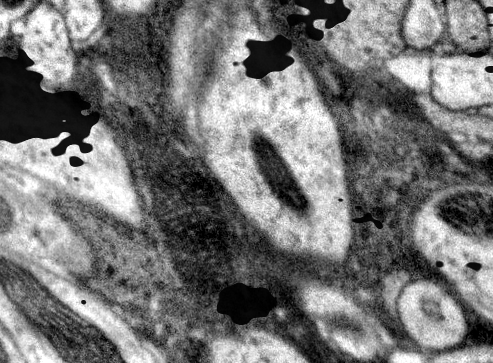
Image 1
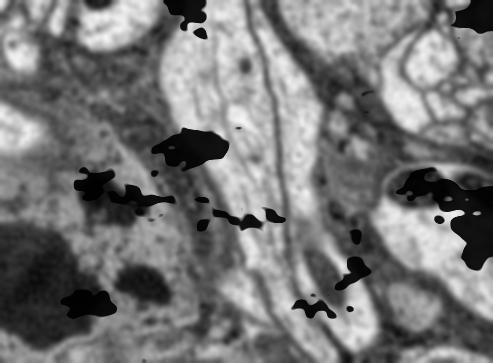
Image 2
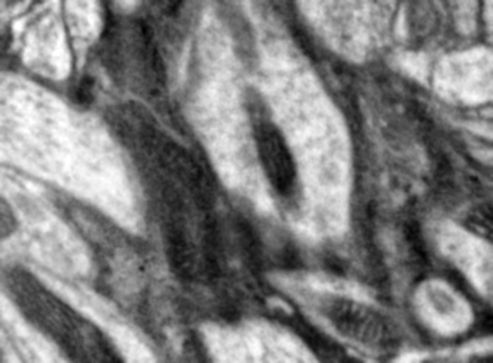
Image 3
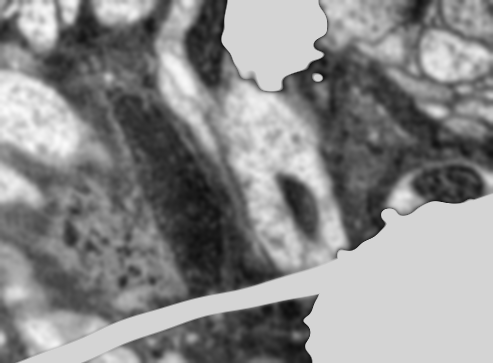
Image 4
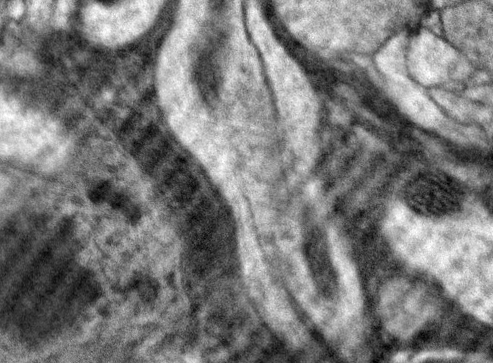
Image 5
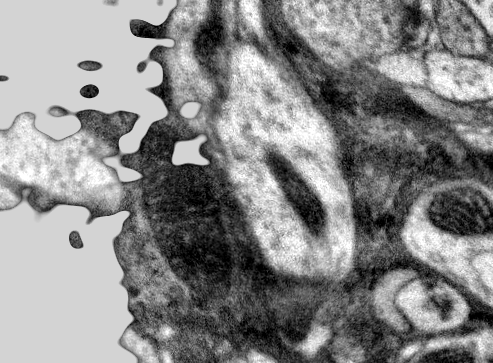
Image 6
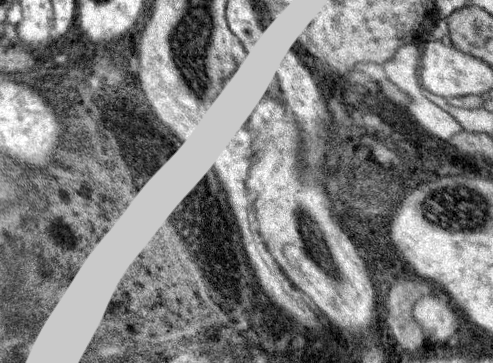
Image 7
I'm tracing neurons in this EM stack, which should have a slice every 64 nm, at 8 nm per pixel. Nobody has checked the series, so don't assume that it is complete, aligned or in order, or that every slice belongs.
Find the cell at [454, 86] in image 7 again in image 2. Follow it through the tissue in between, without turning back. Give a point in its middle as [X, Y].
[432, 60]

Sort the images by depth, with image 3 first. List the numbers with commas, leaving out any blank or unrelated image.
3, 1, 6, 4, 7, 5, 2

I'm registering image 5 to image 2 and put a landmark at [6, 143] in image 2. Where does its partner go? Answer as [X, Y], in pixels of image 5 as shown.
[9, 142]

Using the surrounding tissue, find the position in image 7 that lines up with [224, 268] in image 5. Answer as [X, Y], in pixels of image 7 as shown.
[244, 278]

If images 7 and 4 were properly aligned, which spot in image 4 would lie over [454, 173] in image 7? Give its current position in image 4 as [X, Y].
[438, 151]

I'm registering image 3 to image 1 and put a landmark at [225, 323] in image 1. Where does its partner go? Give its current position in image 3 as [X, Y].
[227, 318]

